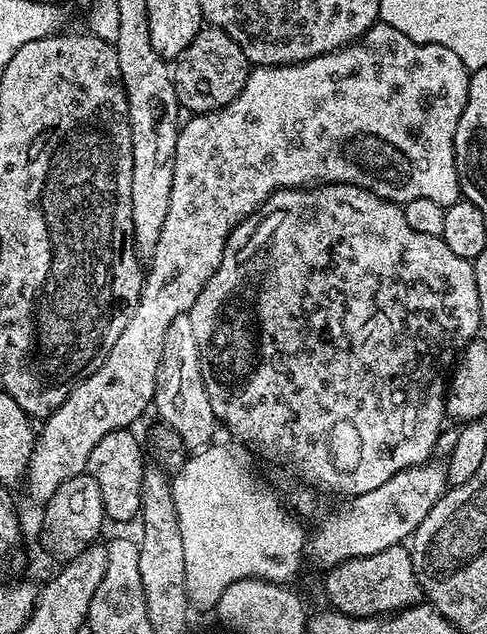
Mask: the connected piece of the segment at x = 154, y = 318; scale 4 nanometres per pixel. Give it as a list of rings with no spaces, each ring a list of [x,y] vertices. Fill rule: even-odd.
[[[376,24],[357,41],[353,41],[350,45],[346,45],[343,49],[333,49],[330,53],[320,55],[316,59],[308,59],[307,61],[301,61],[295,65],[259,65],[251,68],[248,79],[244,83],[244,87],[240,91],[240,95],[236,95],[236,99],[232,99],[232,103],[228,103],[223,109],[217,109],[211,113],[199,113],[191,116],[190,122],[183,124],[178,130],[178,138],[176,139],[176,163],[172,167],[172,195],[168,199],[168,215],[164,219],[164,227],[160,231],[160,243],[156,243],[156,251],[153,256],[148,259],[148,270],[145,272],[144,280],[142,282],[142,299],[136,307],[136,311],[132,315],[132,319],[128,319],[128,327],[124,327],[124,331],[120,331],[120,339],[116,339],[116,344],[112,347],[112,351],[108,351],[108,359],[104,359],[104,363],[100,363],[100,367],[96,371],[92,371],[92,375],[85,377],[83,381],[78,382],[76,388],[70,392],[68,399],[64,399],[64,403],[60,406],[51,417],[45,418],[41,422],[42,431],[37,434],[34,450],[32,453],[32,459],[29,460],[29,467],[24,478],[24,486],[26,485],[28,493],[32,500],[39,503],[39,505],[45,504],[56,493],[56,489],[60,487],[64,481],[77,476],[78,474],[87,470],[88,456],[92,455],[92,447],[96,447],[96,443],[100,443],[100,439],[104,439],[104,435],[108,435],[112,431],[117,429],[130,429],[133,426],[133,421],[141,415],[145,409],[151,408],[154,400],[154,388],[156,387],[156,371],[160,367],[160,351],[164,347],[164,331],[168,331],[168,327],[172,323],[172,319],[176,319],[176,315],[181,313],[189,313],[192,303],[196,303],[196,299],[200,295],[200,291],[204,291],[204,287],[208,283],[208,279],[212,279],[212,275],[216,271],[216,267],[220,267],[220,259],[224,255],[224,247],[226,246],[226,240],[230,237],[230,232],[235,229],[236,226],[246,217],[251,217],[256,210],[258,210],[263,203],[265,203],[277,189],[304,189],[313,186],[315,183],[333,183],[336,185],[362,185],[365,189],[371,189],[378,197],[382,197],[386,201],[395,201],[398,205],[405,205],[407,201],[412,199],[432,199],[432,203],[440,203],[443,207],[456,203],[460,199],[460,190],[458,187],[458,172],[456,171],[456,155],[454,154],[454,140],[456,139],[456,123],[460,123],[460,115],[464,111],[466,106],[466,100],[468,99],[468,87],[470,86],[471,70],[464,67],[464,63],[460,63],[460,59],[456,56],[456,51],[448,51],[448,47],[440,47],[436,43],[416,43],[412,39],[408,39],[408,35],[404,35],[400,31],[396,31],[396,27],[391,25]]]

